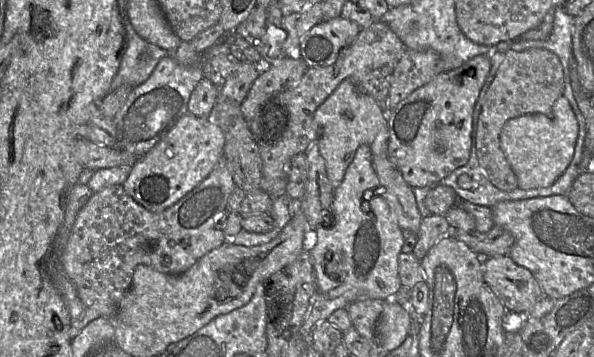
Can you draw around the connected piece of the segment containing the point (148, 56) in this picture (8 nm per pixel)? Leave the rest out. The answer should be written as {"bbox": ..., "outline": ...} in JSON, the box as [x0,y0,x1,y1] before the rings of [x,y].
{"bbox":[110,17,171,91],"outline":[[[127,17],[124,20],[125,45],[122,50],[121,62],[110,86],[110,91],[122,86],[143,83],[153,72],[158,62],[171,54],[159,46],[141,38],[134,30]]]}

